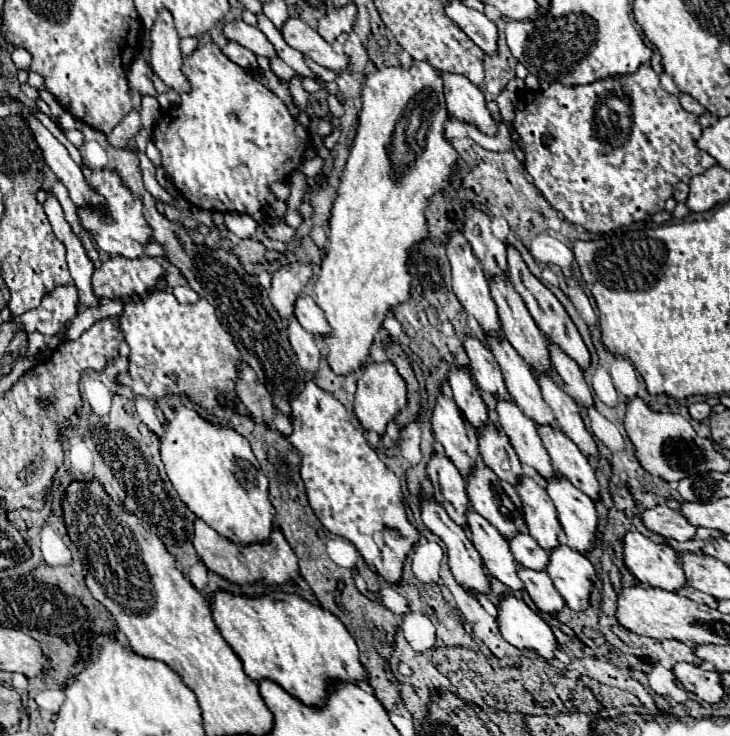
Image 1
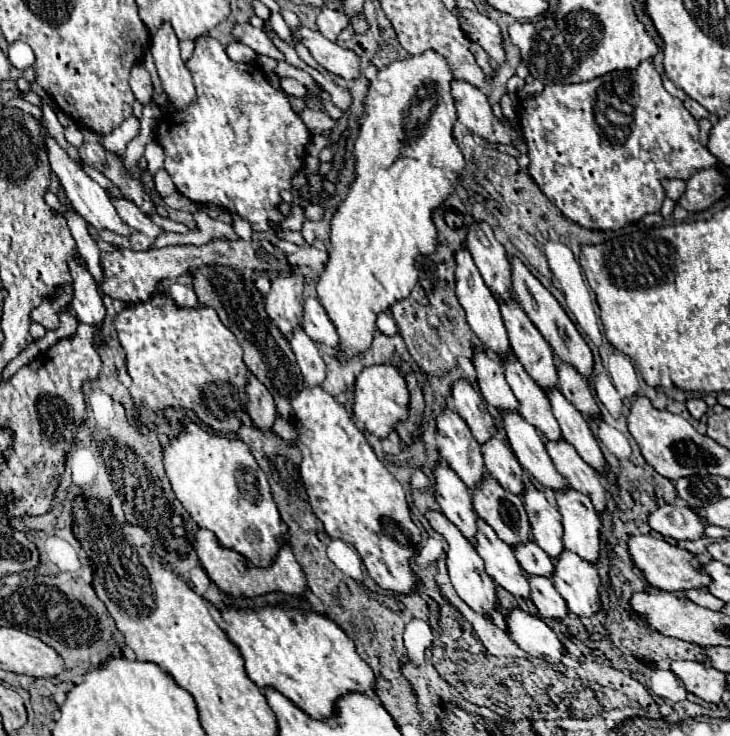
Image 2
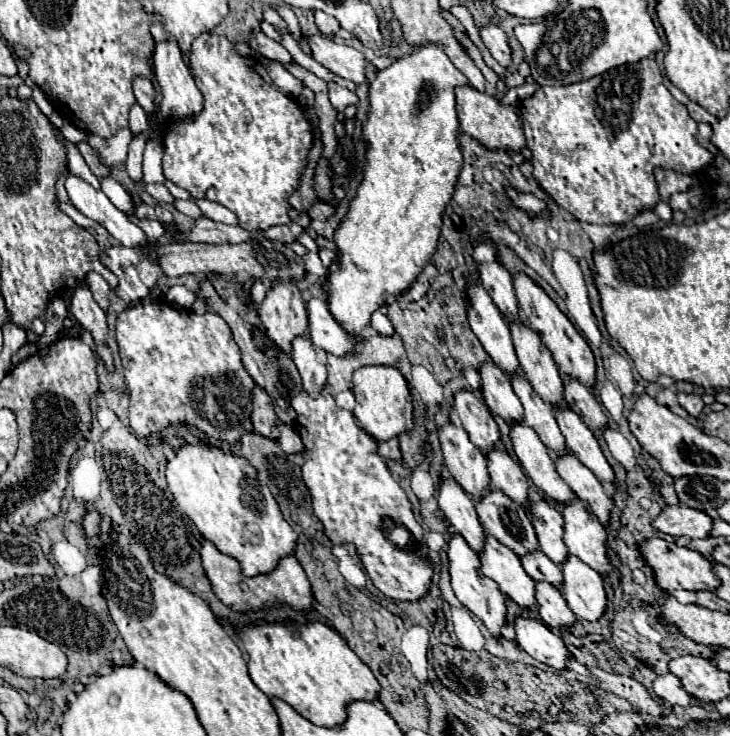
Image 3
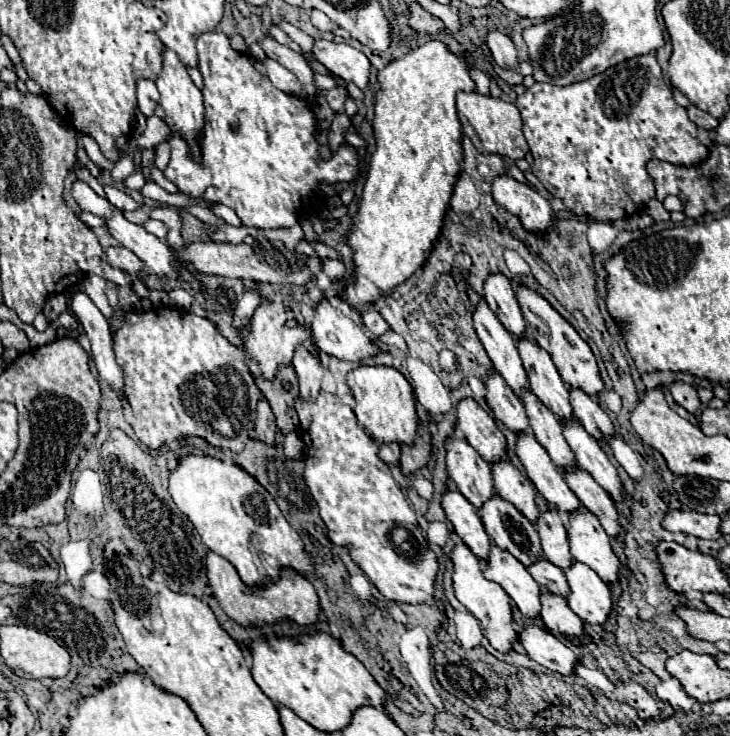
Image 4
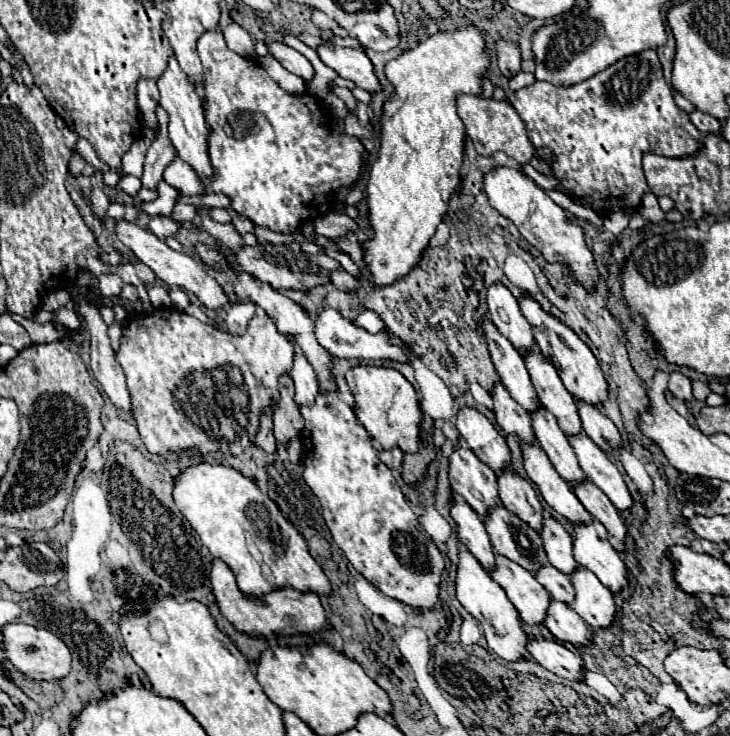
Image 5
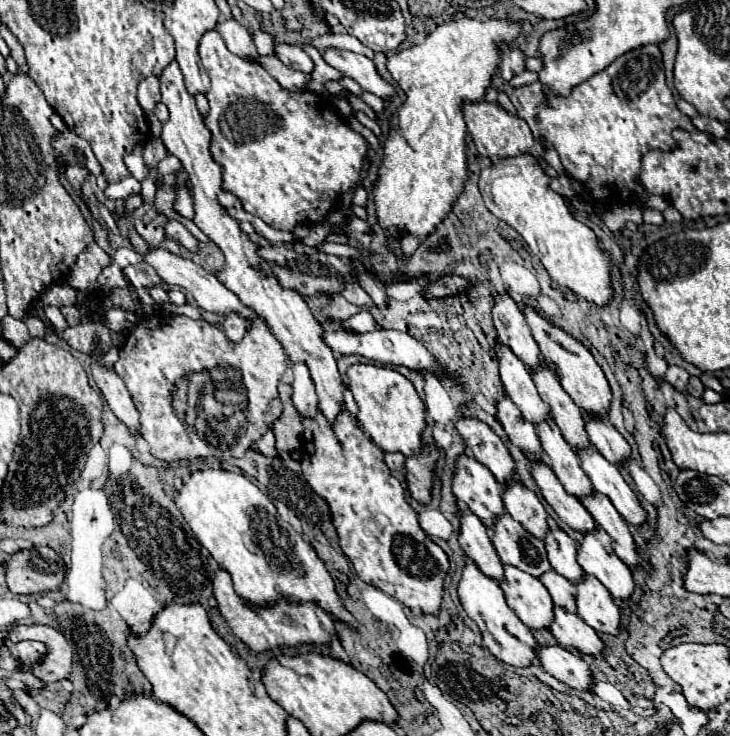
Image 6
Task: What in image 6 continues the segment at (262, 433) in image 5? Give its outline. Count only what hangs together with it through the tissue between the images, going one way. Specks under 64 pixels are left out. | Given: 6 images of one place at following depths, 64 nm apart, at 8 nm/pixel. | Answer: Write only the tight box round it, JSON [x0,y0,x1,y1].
[254,428,276,456]

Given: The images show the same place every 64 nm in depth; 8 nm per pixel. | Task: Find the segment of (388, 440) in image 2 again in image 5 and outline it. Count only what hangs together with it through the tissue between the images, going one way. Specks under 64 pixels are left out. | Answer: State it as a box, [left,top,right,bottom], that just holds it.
[378,448,404,468]

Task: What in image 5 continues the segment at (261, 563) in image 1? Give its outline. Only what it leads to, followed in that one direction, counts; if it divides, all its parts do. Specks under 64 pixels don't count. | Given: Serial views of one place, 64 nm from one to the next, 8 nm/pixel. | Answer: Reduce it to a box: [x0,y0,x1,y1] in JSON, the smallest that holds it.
[210,558,326,636]

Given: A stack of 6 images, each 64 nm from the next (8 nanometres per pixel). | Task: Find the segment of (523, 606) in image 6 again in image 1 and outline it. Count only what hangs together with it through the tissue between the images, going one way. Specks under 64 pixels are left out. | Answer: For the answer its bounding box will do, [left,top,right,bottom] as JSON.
[466,510,524,590]

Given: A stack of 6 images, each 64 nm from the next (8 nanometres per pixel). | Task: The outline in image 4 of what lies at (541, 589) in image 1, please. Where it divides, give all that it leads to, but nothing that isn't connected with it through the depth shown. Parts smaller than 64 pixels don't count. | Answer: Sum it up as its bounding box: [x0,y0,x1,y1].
[540,588,582,636]

